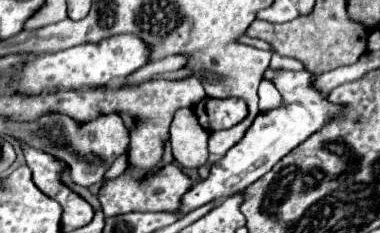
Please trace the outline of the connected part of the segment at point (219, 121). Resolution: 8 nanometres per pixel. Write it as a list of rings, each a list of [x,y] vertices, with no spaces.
[[[204,98],[200,106],[194,106],[194,110],[200,124],[210,132],[230,128],[248,114],[248,108],[240,98]]]

